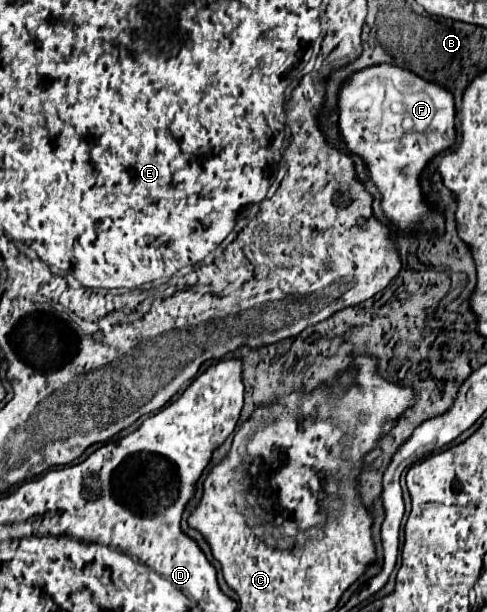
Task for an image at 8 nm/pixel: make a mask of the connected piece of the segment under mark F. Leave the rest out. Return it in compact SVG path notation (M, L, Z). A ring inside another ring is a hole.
M376 65L352 75L350 83L340 89L338 107L340 135L348 149L368 163L368 173L378 183L382 201L388 199L382 209L390 223L400 231L416 231L420 227L442 229L442 213L422 197L420 171L434 155L454 145L454 101L450 91L422 81L408 69Z

